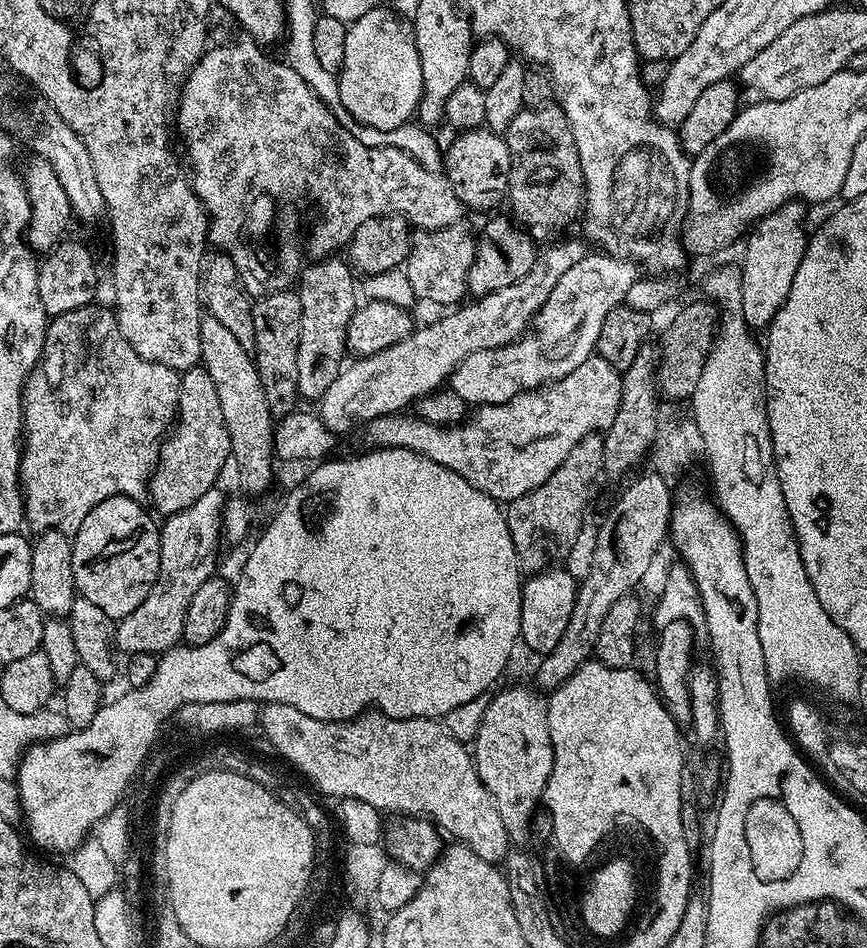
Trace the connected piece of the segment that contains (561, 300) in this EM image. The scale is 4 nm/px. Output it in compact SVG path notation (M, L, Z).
M607 254L596 255L600 256L584 255L582 262L574 262L574 266L570 266L570 270L558 278L558 286L550 290L550 298L546 298L536 313L534 330L525 332L513 344L498 346L494 350L478 350L478 354L470 354L470 358L463 360L452 372L450 391L458 394L458 398L462 398L468 406L501 404L510 402L510 398L518 394L529 392L531 388L543 388L555 380L566 378L570 370L582 366L582 362L586 362L586 358L590 358L596 351L598 334L602 334L602 322L606 322L606 314L624 304L626 290L630 290L630 286L634 286L638 279L638 268L633 261Z

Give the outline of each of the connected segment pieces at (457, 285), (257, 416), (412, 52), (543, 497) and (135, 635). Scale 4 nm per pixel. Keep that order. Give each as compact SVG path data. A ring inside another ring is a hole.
M458 223L449 228L420 230L413 235L406 265L408 287L413 297L421 296L432 304L448 304L444 306L456 306L465 299L477 237L474 232L472 236L471 230L464 227L463 223Z
M207 314L200 317L200 329L198 338L202 341L202 354L200 364L210 374L210 382L214 382L214 390L218 390L218 406L222 406L222 418L226 422L226 430L230 434L230 446L232 454L231 463L236 463L236 476L240 479L240 488L249 497L264 492L272 484L272 460L274 461L274 449L272 438L274 435L274 417L270 414L270 406L266 403L266 390L262 390L262 378L256 369L256 361L253 353L218 318Z
M379 6L362 18L348 24L346 34L346 58L338 73L340 79L340 104L365 129L389 132L409 123L417 115L420 99L424 93L422 86L422 62L418 58L418 46L409 21L395 16L390 9Z
M593 434L582 438L562 466L530 494L507 501L506 515L510 538L514 542L516 558L525 573L535 574L549 567L550 562L560 562L576 544L580 527L584 524L584 511L588 508L588 487L604 472L604 438Z
M219 487L210 488L196 502L178 510L159 525L160 530L160 569L158 578L150 594L130 614L126 614L116 626L115 647L121 653L163 654L177 647L184 635L186 606L198 591L198 586L206 582L217 571L212 555L222 540L222 521L226 496Z

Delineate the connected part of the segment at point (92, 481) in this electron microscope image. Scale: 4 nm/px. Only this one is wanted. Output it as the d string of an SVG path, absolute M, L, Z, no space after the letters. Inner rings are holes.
M93 302L78 310L70 310L61 316L53 316L50 320L50 339L33 372L29 372L28 381L24 384L24 434L22 451L20 453L20 486L24 493L24 519L27 527L33 528L33 533L39 534L56 528L62 534L71 537L82 526L86 514L98 506L98 502L106 502L111 496L128 496L132 500L143 501L148 496L148 482L152 478L152 470L156 466L156 457L160 454L160 446L166 433L173 427L176 410L180 406L181 373L150 362L142 358L122 338L116 325L116 313L111 307L99 308L99 303Z

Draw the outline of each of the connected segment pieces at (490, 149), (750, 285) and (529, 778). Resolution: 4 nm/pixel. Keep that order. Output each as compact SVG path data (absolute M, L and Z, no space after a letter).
M483 126L461 131L457 136L460 137L446 148L443 175L448 177L450 186L454 186L454 194L458 194L465 209L484 212L507 197L510 150L501 133Z
M801 201L786 202L756 221L743 241L744 261L738 271L740 312L753 330L767 329L790 292L794 274L798 272L798 262L802 262L802 254L806 254L808 245L810 228L804 225L808 220L807 210Z
M532 686L504 688L496 697L493 695L486 714L482 714L482 726L478 726L470 751L482 786L490 790L490 798L494 798L494 806L498 806L509 841L524 846L532 832L532 815L536 807L541 807L546 782L554 766L547 699Z

